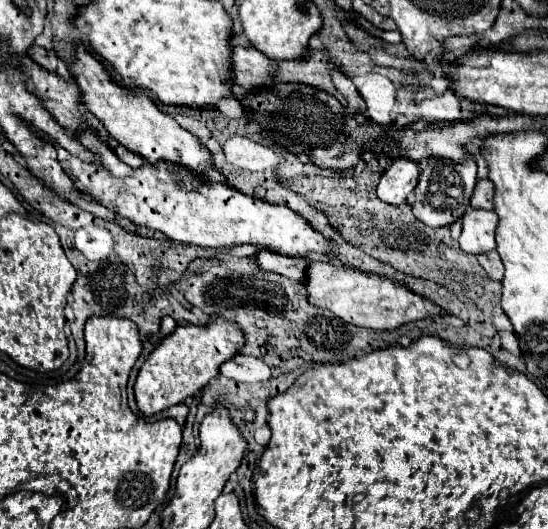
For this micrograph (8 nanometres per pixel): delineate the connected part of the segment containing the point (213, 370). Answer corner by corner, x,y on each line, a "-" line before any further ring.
215,320
207,326
177,326
173,334
165,336
161,344
143,362
135,380
135,400
143,416
153,416
169,406
181,404
187,396
195,396
211,378
219,374
219,366
233,358
243,344
241,330
225,320

